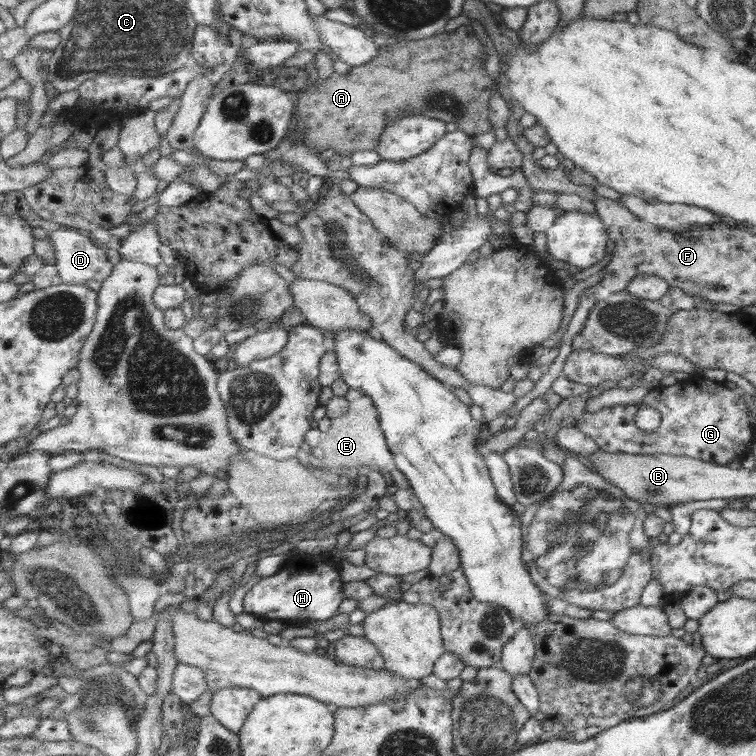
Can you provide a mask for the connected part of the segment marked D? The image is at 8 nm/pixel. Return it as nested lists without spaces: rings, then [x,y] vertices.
[[[59,228],[47,233],[63,283],[102,283],[113,273],[114,266],[107,260],[107,254],[91,238],[75,229]]]

